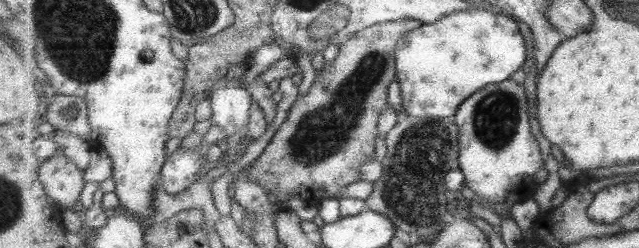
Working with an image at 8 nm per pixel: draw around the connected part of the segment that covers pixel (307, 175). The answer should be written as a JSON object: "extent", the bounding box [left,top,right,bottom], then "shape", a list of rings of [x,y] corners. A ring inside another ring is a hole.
{"extent":[246,19,423,208],"shape":[[[403,19],[400,21],[377,24],[359,31],[355,35],[350,35],[349,38],[341,44],[341,51],[339,51],[333,61],[326,62],[324,69],[316,73],[317,76],[314,83],[309,88],[308,94],[301,95],[292,104],[292,108],[289,108],[285,121],[279,126],[262,154],[253,164],[247,167],[248,174],[246,176],[248,176],[252,182],[258,182],[258,184],[263,185],[266,191],[277,198],[280,205],[284,205],[290,196],[299,196],[307,204],[315,206],[316,208],[320,207],[323,199],[338,198],[343,188],[348,188],[349,185],[359,182],[362,166],[367,162],[375,160],[375,140],[377,140],[377,136],[379,135],[378,122],[383,114],[383,109],[387,107],[387,103],[389,102],[389,98],[387,98],[387,96],[389,96],[389,86],[391,86],[391,82],[395,80],[395,74],[397,74],[395,54],[397,44],[399,40],[407,33],[411,32],[411,30],[415,30],[415,28],[419,28],[423,25],[423,21],[421,20]]]}

